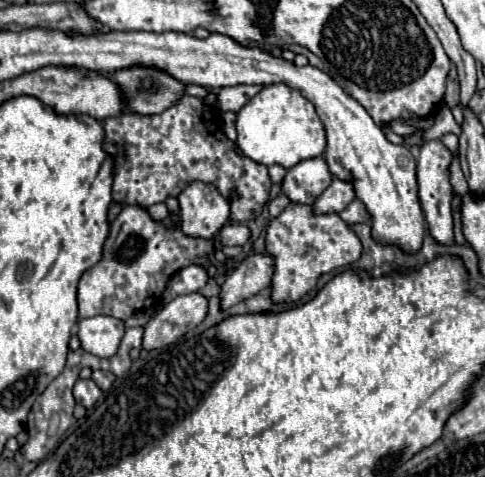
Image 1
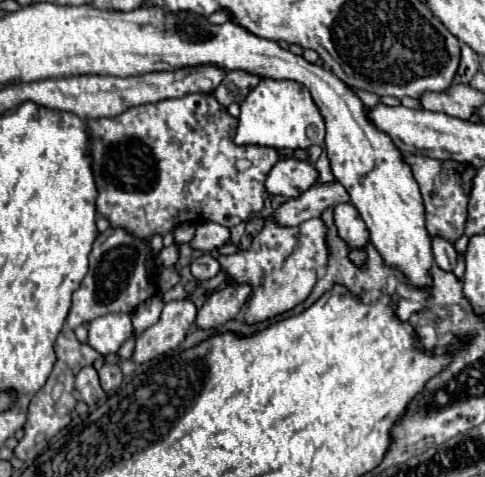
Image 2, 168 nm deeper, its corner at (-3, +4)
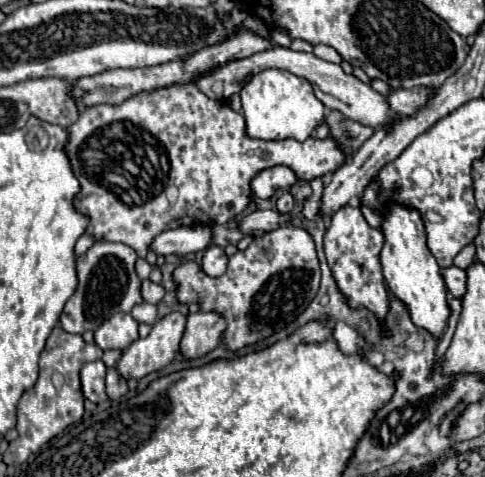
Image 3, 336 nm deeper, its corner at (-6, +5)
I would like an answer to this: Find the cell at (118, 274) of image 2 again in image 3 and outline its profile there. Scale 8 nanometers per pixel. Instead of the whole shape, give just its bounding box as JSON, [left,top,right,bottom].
[61,241,143,333]

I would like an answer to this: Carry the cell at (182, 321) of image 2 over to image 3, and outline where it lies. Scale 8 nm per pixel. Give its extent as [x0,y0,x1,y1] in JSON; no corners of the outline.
[115,313,187,379]

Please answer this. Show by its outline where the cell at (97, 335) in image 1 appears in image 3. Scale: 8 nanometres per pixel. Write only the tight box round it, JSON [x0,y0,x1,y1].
[95,313,137,349]

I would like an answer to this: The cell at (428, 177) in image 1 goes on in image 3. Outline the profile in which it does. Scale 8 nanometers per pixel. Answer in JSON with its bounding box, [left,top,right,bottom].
[443,267,467,299]

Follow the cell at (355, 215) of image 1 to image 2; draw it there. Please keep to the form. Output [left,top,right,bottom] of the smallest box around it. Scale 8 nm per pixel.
[334,202,368,264]

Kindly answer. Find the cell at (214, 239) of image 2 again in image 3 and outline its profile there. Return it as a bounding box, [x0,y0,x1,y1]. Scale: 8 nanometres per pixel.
[149,225,211,257]

